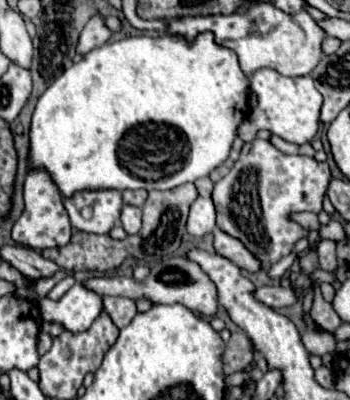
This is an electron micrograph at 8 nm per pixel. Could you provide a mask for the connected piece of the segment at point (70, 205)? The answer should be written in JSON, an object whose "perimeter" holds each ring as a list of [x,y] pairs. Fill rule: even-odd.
{"perimeter":[[[79,190],[71,198],[63,198],[63,206],[73,228],[93,234],[107,234],[119,220],[123,200],[119,190]],[[85,206],[93,210],[91,218],[81,216]]]}

